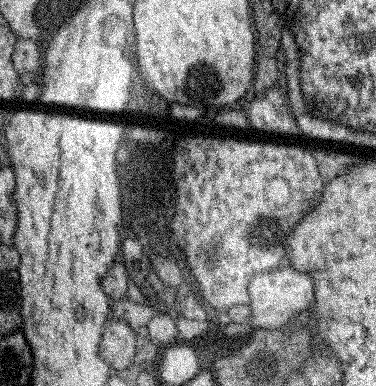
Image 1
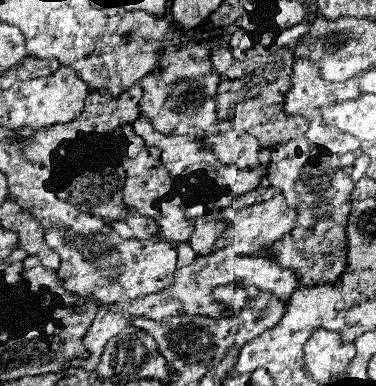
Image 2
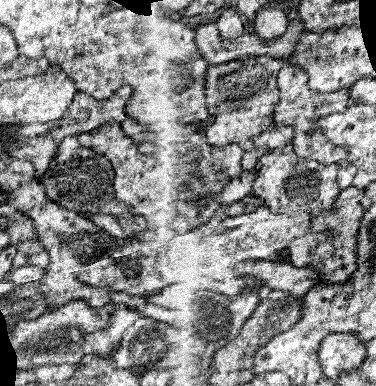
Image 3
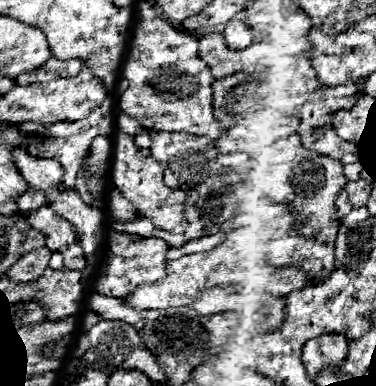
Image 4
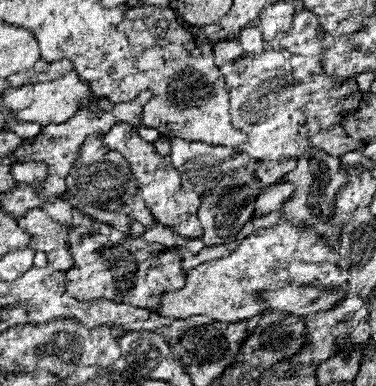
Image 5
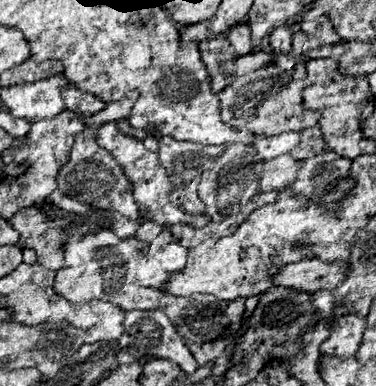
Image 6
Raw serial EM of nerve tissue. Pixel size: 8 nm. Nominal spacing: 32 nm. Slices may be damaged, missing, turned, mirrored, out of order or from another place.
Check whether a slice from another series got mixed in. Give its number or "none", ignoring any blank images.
1

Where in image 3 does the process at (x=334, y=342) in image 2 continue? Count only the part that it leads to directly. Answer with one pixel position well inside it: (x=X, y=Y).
(x=341, y=353)

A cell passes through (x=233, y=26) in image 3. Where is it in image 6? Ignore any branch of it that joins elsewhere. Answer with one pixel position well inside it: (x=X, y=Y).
(x=240, y=36)

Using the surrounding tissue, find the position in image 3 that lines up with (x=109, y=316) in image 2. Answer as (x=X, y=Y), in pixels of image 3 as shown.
(x=125, y=306)

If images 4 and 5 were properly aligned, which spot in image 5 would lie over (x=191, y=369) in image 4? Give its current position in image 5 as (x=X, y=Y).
(x=210, y=377)

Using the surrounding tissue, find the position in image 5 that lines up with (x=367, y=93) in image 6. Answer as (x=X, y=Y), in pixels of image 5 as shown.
(x=356, y=90)

